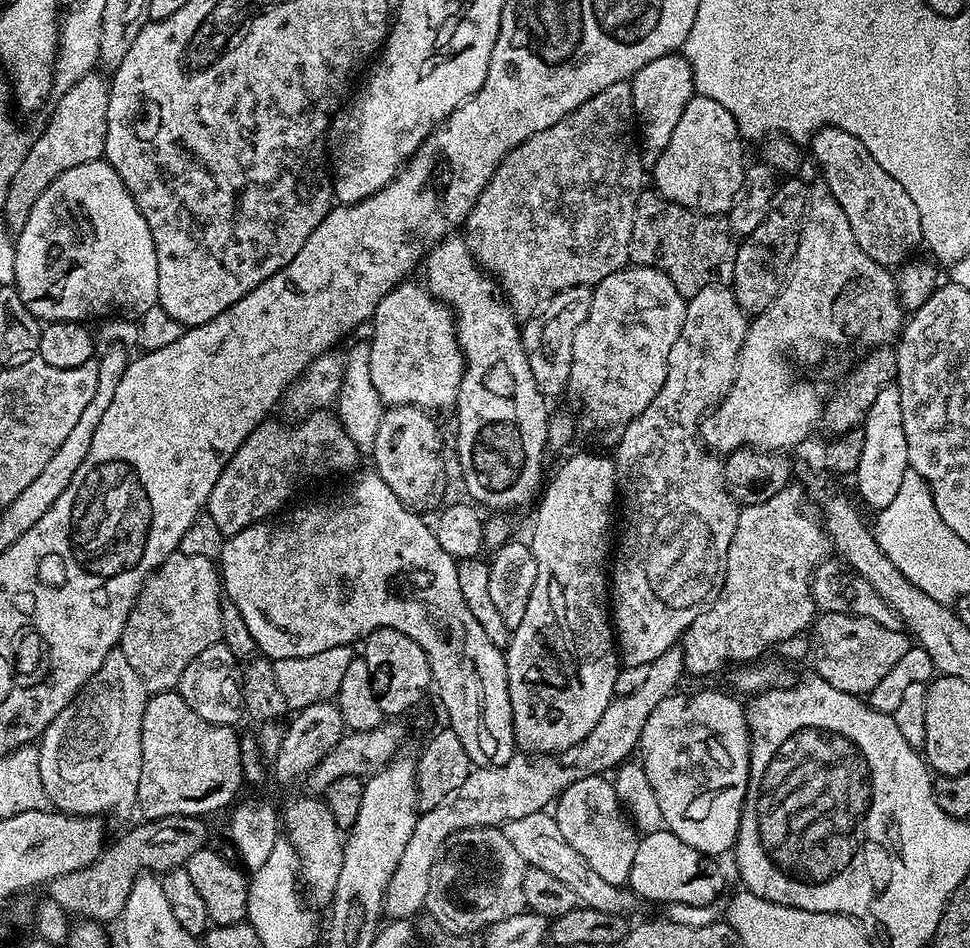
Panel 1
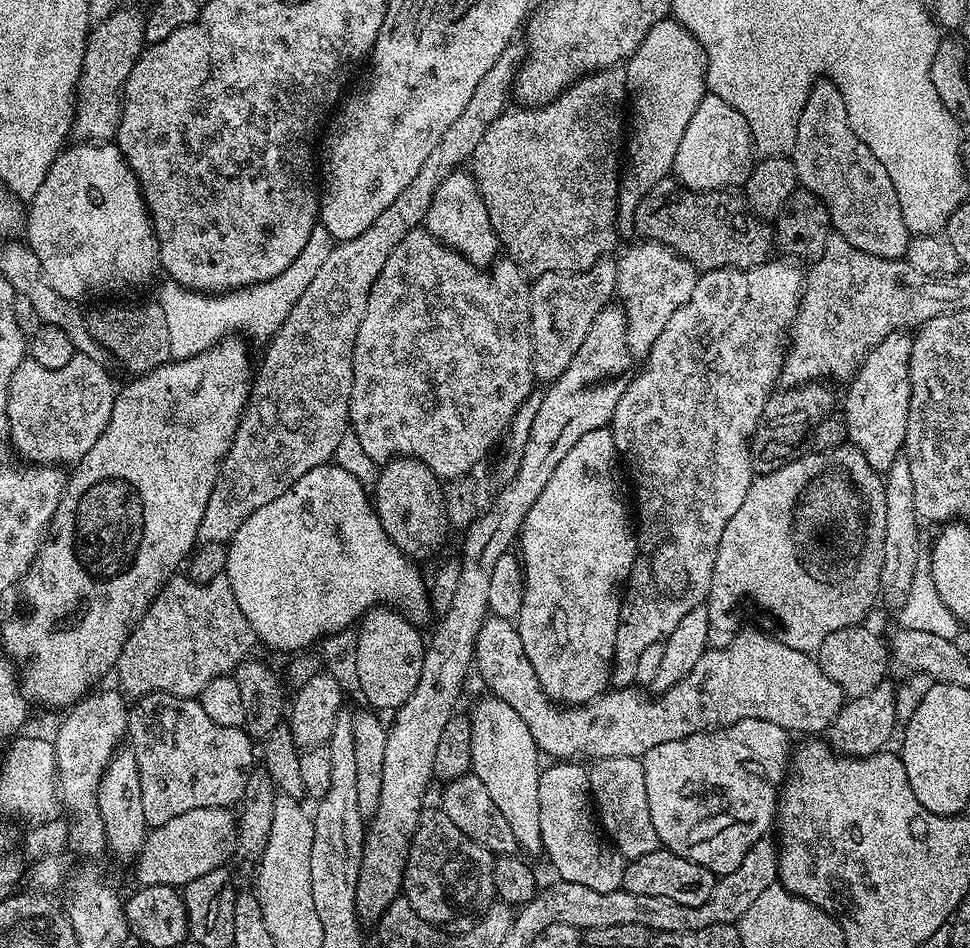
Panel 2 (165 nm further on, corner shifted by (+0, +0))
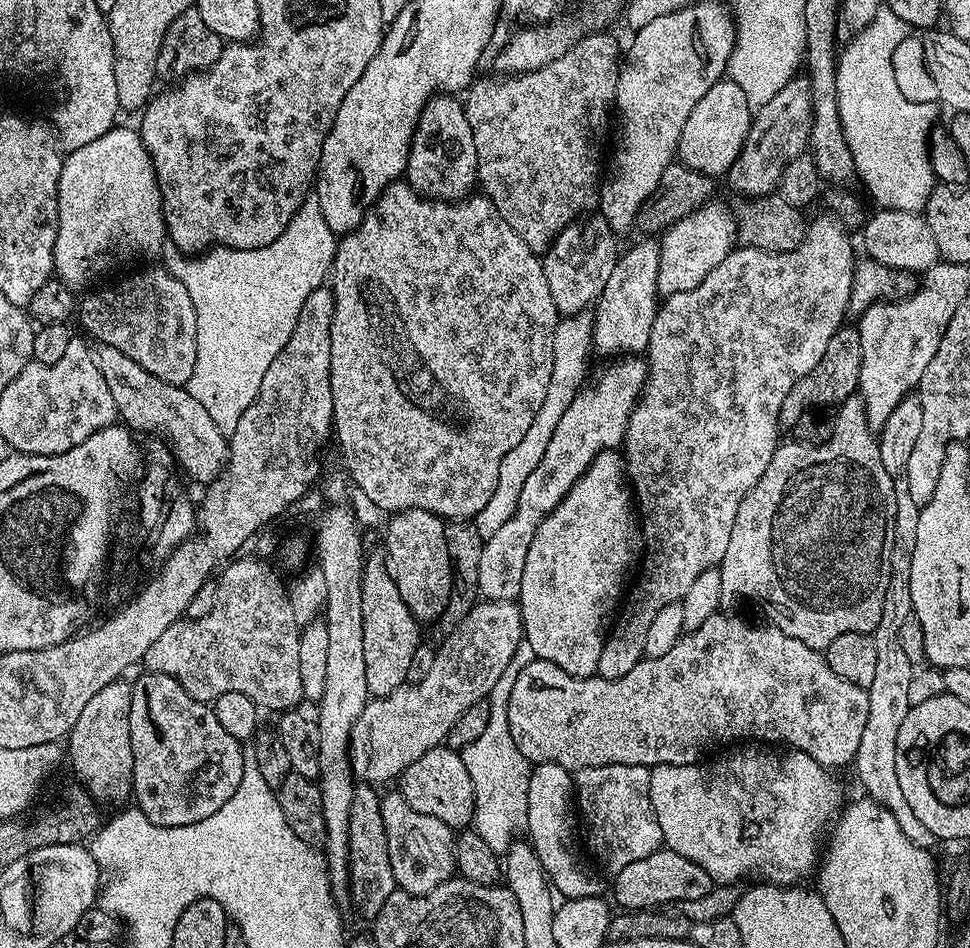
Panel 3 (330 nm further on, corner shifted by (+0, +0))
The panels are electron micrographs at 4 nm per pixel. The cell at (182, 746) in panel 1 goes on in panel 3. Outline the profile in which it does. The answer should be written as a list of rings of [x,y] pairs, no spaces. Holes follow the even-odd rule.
[[[147,670],[141,671],[141,673],[137,680],[131,681],[132,701],[130,702],[130,750],[134,754],[132,796],[134,797],[135,807],[140,808],[142,814],[146,814],[146,818],[150,818],[150,822],[154,822],[163,828],[190,826],[194,822],[202,822],[202,818],[210,818],[210,814],[214,814],[214,810],[222,810],[222,806],[226,806],[226,802],[230,802],[230,798],[234,798],[234,790],[238,790],[238,782],[242,782],[246,753],[240,749],[243,748],[241,741],[230,738],[230,734],[226,734],[226,729],[219,724],[215,711],[205,701],[196,700],[190,694],[186,694],[186,690],[182,690],[182,686],[177,680],[166,674]]]

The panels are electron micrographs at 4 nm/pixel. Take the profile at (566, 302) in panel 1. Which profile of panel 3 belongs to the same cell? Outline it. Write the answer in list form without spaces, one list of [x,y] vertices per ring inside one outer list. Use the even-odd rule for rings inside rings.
[[[588,214],[570,223],[560,231],[560,235],[552,241],[552,247],[543,253],[546,282],[550,282],[550,298],[554,298],[554,306],[561,317],[574,316],[578,312],[591,309],[599,300],[610,274],[618,259],[616,252],[617,233],[610,230],[606,218],[599,214]]]

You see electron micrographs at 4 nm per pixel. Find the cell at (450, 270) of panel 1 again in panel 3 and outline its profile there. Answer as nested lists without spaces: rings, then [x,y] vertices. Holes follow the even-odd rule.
[[[437,94],[424,106],[424,113],[416,123],[416,133],[412,135],[412,145],[408,147],[408,171],[406,183],[420,196],[433,200],[462,200],[477,187],[478,154],[474,150],[474,134],[470,130],[464,104],[455,95]]]

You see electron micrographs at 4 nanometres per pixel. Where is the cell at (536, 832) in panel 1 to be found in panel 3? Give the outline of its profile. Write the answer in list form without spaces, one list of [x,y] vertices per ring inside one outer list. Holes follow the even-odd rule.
[[[431,748],[418,758],[418,762],[410,762],[398,777],[398,791],[419,814],[438,818],[453,830],[467,829],[475,818],[474,783],[463,764],[461,753],[455,748]]]

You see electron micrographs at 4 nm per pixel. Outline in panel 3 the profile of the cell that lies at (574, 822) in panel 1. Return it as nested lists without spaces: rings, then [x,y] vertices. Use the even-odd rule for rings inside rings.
[[[557,763],[537,764],[531,769],[526,827],[527,837],[530,836],[529,843],[538,854],[551,887],[559,895],[561,893],[563,899],[594,897],[605,891],[601,873],[593,866],[589,857],[582,854],[576,840],[578,834],[580,835],[580,824],[576,813],[575,781],[569,769],[558,766]]]

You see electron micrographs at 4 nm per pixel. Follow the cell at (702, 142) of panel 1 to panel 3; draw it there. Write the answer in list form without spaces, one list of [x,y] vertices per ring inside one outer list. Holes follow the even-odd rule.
[[[725,78],[710,86],[710,90],[706,90],[706,94],[702,94],[702,99],[694,105],[694,110],[690,110],[686,126],[682,126],[679,163],[713,178],[723,177],[734,166],[746,142],[753,115],[753,105],[733,80]]]

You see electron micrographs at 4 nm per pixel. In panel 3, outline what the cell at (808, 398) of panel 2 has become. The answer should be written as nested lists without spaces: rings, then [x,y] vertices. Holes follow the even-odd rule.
[[[841,326],[830,338],[830,346],[826,354],[822,354],[822,362],[806,374],[806,378],[798,378],[794,386],[790,386],[790,394],[786,394],[786,402],[782,402],[780,411],[780,427],[784,430],[795,429],[804,417],[805,412],[813,411],[817,406],[838,406],[846,398],[857,395],[862,370],[862,338],[859,327]]]

